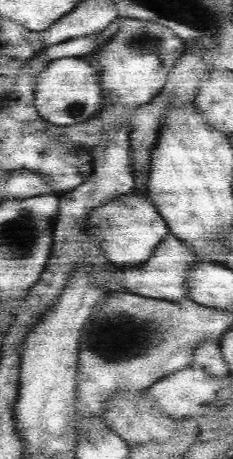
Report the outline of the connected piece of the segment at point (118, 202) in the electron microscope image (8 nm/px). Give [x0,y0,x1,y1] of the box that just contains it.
[84,192,170,268]

